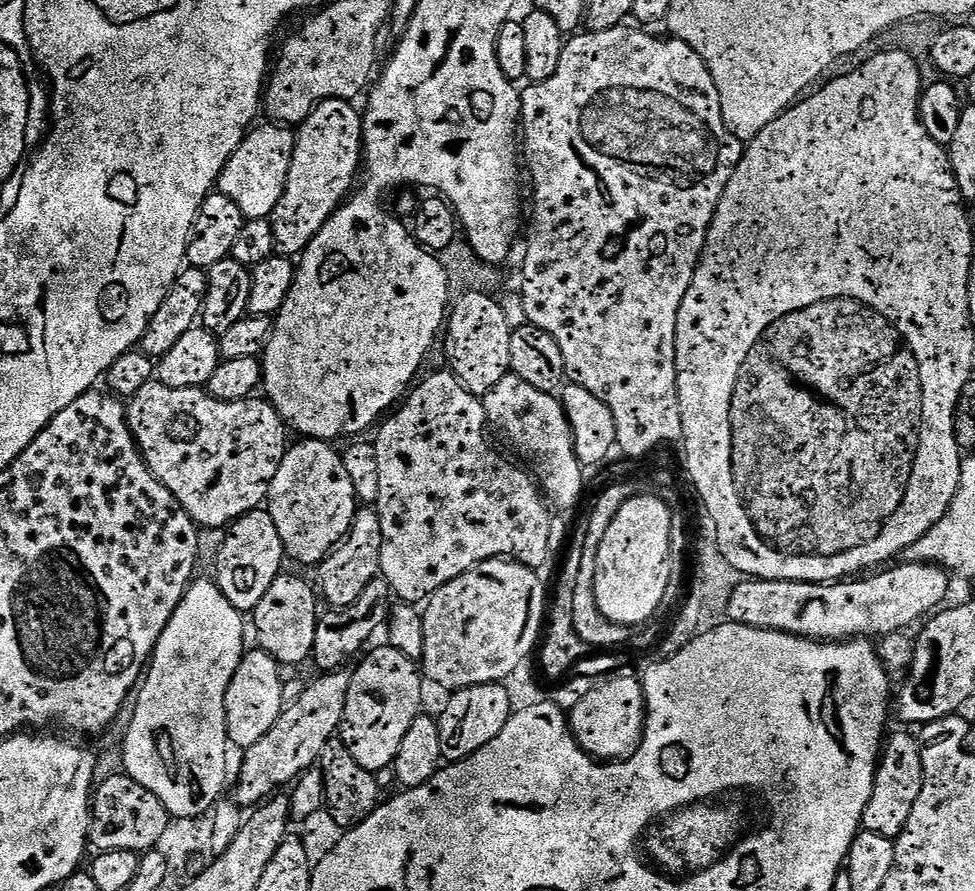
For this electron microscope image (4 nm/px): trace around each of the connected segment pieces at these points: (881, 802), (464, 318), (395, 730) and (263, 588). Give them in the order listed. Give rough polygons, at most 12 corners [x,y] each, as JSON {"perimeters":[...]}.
{"perimeters":[[[887,739],[863,831],[903,832],[924,767],[922,744]],[[461,295],[446,324],[451,371],[475,396],[509,375],[501,301]],[[397,648],[351,673],[343,747],[391,769],[421,715],[425,677]],[[268,510],[231,525],[214,580],[252,614],[282,575],[284,543]]]}

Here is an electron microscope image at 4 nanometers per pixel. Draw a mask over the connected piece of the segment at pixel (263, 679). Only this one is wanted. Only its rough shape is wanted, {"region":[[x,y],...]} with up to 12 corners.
{"region":[[240,661],[224,705],[231,743],[247,750],[286,708],[281,665]]}

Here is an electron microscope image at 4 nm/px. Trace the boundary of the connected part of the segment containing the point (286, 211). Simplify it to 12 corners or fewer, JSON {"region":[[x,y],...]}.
{"region":[[324,100],[299,125],[270,217],[303,253],[353,191],[361,109]]}

